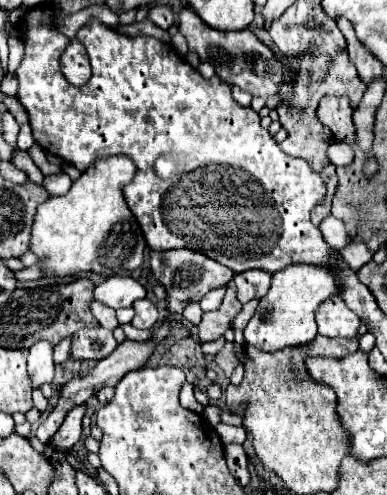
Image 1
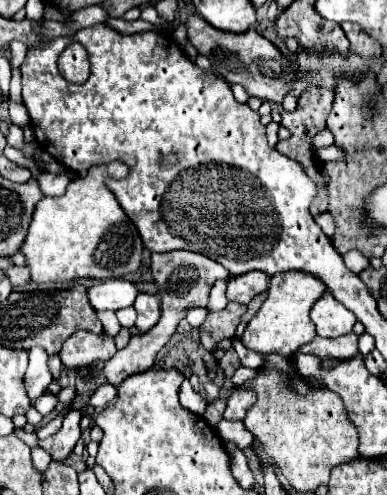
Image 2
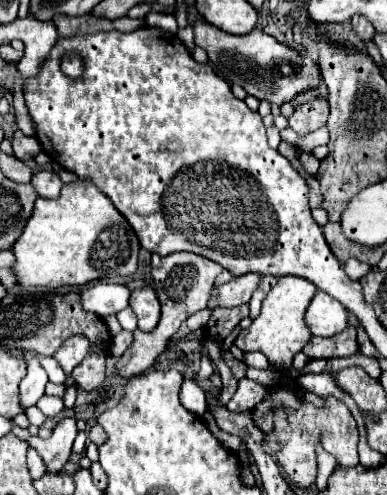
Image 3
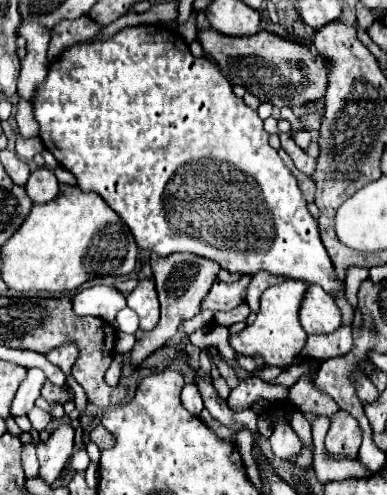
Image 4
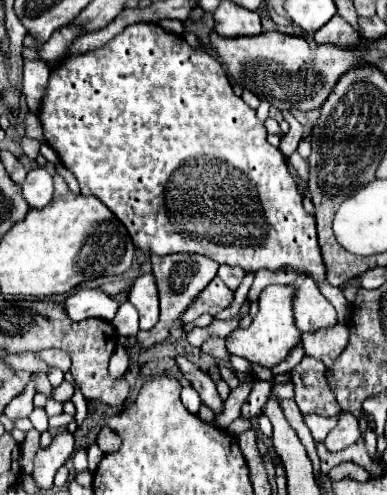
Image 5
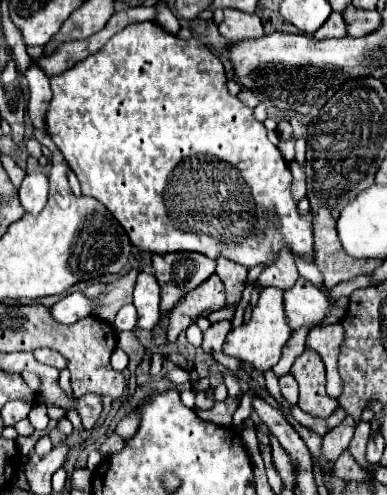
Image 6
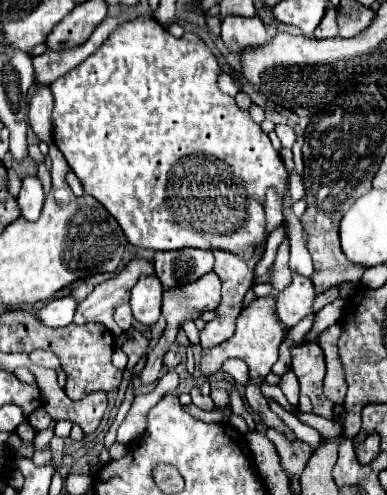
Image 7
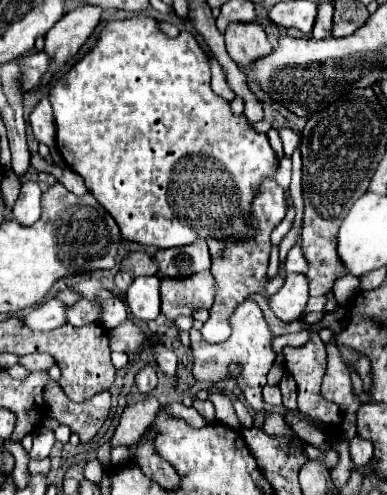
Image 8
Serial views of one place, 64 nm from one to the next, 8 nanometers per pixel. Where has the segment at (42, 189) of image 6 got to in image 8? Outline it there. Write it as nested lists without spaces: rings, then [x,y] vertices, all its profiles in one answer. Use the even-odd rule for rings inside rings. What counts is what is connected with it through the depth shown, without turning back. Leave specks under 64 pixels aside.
[[[24,182],[20,196],[12,208],[12,218],[18,224],[32,226],[40,218],[40,196],[42,190],[38,188],[36,182]]]

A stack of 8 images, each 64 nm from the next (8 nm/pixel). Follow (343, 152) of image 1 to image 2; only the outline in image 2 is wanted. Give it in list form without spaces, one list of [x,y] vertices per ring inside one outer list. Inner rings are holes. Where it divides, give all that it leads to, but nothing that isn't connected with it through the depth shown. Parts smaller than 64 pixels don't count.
[[[335,145],[317,149],[317,159],[321,163],[337,160],[342,155],[342,150]]]

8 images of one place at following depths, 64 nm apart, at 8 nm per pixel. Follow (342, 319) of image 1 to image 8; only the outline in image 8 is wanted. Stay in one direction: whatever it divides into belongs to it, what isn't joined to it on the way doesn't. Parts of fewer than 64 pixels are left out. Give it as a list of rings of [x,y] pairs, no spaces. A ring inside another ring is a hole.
[[[286,274],[284,286],[274,296],[268,298],[272,312],[282,322],[298,320],[306,302],[308,302],[308,282],[304,274]]]

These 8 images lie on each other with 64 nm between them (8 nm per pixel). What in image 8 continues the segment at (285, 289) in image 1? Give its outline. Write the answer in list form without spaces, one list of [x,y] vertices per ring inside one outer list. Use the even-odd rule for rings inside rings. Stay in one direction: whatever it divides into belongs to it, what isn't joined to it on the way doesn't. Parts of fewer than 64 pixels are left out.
[[[244,300],[244,304],[240,304],[240,308],[236,308],[236,312],[232,312],[230,324],[232,324],[232,336],[230,336],[226,342],[220,342],[220,344],[208,344],[208,342],[204,342],[204,338],[202,338],[202,334],[200,334],[198,330],[194,330],[194,328],[190,330],[190,350],[192,350],[192,366],[190,366],[190,372],[192,372],[192,376],[194,376],[198,382],[220,382],[220,380],[232,378],[232,380],[238,384],[238,388],[244,392],[248,404],[250,404],[254,410],[262,410],[262,412],[266,414],[266,410],[264,410],[264,400],[262,400],[262,388],[266,386],[266,384],[264,384],[264,382],[266,382],[266,374],[268,374],[270,366],[274,364],[274,352],[272,352],[272,348],[270,348],[270,340],[272,340],[274,336],[270,334],[270,328],[268,328],[268,324],[266,324],[266,320],[264,320],[264,316],[262,316],[262,310],[260,310],[260,306],[258,306],[254,300]],[[230,364],[238,364],[238,366],[240,366],[240,374],[238,374],[238,376],[232,376],[232,374],[230,374]]]

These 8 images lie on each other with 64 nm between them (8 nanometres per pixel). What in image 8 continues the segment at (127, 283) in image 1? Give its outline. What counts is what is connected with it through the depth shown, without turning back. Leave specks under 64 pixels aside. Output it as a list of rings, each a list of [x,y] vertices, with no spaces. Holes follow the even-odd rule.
[[[46,300],[42,306],[34,308],[30,314],[26,314],[24,326],[34,330],[52,330],[52,328],[60,328],[66,324],[64,320],[66,314],[66,306],[58,300]]]

